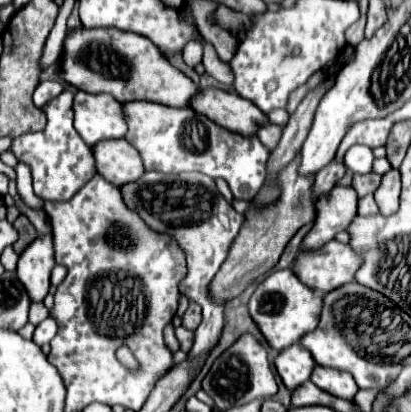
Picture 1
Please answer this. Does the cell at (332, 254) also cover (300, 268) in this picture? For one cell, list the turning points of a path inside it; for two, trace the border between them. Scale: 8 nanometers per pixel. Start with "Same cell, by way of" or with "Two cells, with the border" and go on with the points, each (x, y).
Same cell, by way of (317, 260)

